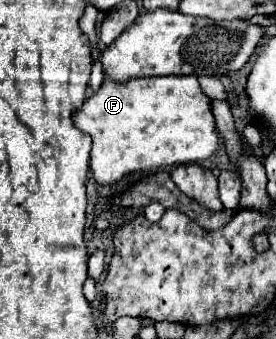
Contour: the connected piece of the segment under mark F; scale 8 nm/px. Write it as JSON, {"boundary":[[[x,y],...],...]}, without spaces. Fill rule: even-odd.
{"boundary":[[[149,76],[127,82],[105,78],[101,88],[73,114],[73,122],[93,138],[91,170],[97,184],[115,186],[135,172],[157,172],[159,168],[167,170],[177,164],[209,158],[219,144],[209,100],[211,98],[201,92],[197,76]]]}

